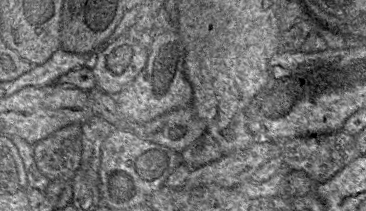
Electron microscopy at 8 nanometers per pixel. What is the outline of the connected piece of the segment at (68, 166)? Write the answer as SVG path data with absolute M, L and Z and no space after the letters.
M65 126L33 145L39 171L52 181L72 182L81 166L82 126Z

